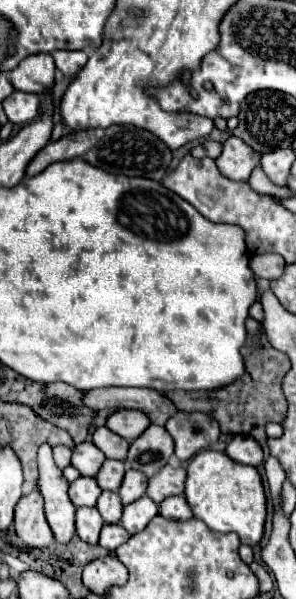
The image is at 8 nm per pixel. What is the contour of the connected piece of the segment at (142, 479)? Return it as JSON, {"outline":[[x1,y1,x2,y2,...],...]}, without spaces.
{"outline":[[130,468,124,476,124,482,122,482,118,494,120,494,124,504,130,504,146,494,146,486,148,486,148,478,140,470]]}

